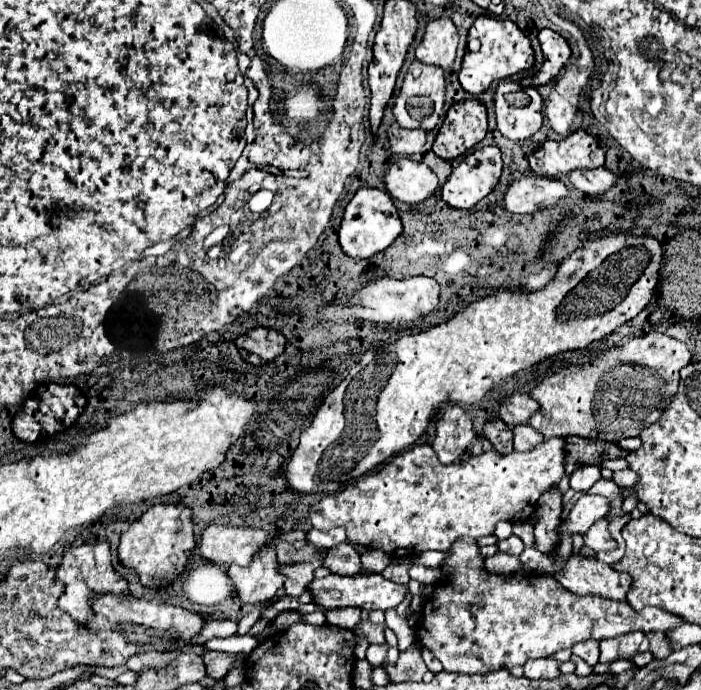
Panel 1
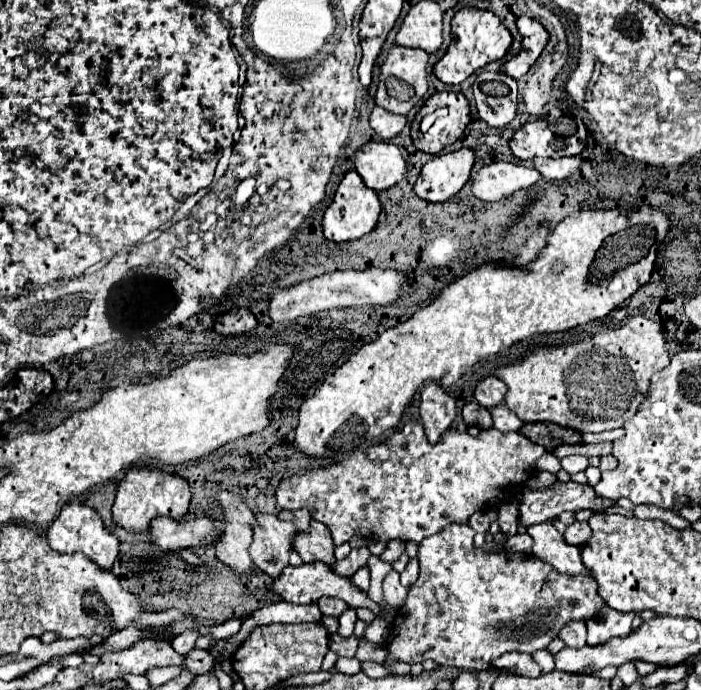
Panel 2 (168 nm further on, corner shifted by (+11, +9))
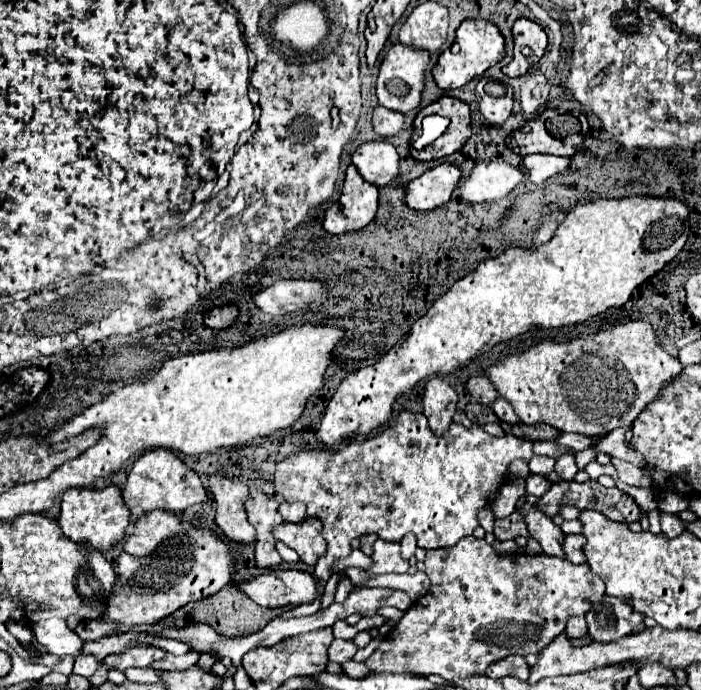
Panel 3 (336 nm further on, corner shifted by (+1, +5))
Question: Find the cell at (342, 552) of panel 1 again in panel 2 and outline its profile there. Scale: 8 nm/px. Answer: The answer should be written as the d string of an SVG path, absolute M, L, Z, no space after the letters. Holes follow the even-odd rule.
M313 521L309 531L297 533L293 545L305 563L323 561L327 565L333 565L337 561L333 553L335 545L333 545L333 539L329 537L329 529L319 521Z

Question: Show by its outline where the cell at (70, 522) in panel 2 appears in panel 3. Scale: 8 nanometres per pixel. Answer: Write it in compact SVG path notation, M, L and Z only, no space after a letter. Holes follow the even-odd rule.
M107 485L105 489L67 489L61 501L59 525L71 541L87 541L91 549L103 551L127 537L125 531L129 529L129 509L117 485Z

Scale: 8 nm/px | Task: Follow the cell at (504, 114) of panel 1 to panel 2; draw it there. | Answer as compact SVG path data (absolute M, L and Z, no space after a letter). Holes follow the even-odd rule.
M481 73L473 85L475 89L475 103L479 117L489 125L489 127L507 127L515 115L517 115L517 81L503 75L503 73ZM487 77L503 81L511 87L511 93L507 97L489 97L479 89L479 83L485 81Z

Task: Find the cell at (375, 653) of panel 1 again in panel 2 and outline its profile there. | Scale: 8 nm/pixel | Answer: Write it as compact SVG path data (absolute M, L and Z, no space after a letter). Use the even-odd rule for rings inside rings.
M337 633L331 637L331 649L333 651L337 651L341 657L355 657L355 653L357 653L357 645L359 645L359 641L357 641L357 637L347 637L347 639L343 639L343 637L337 637Z

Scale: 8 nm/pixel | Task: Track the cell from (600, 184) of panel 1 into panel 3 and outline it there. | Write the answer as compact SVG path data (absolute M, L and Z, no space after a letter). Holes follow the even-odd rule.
M527 155L527 157L523 157L527 179L537 185L547 181L549 177L561 173L563 169L567 169L569 163L571 163L571 159L555 157L555 155Z

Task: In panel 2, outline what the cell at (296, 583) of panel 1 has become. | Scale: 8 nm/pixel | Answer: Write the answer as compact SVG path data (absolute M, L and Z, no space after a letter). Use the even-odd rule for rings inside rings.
M257 515L259 525L253 527L253 543L249 555L253 563L269 577L277 579L289 567L289 553L293 551L293 537L297 527L281 521L277 515Z

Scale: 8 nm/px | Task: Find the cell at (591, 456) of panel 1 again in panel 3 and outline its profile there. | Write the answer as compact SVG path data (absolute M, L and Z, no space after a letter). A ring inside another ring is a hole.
M519 423L515 427L503 425L503 429L507 433L513 433L517 437L523 437L523 439L529 439L529 441L553 441L559 435L557 429L553 429L551 425L545 425L545 423L537 423L537 425L531 425L531 427L527 427L523 423Z

